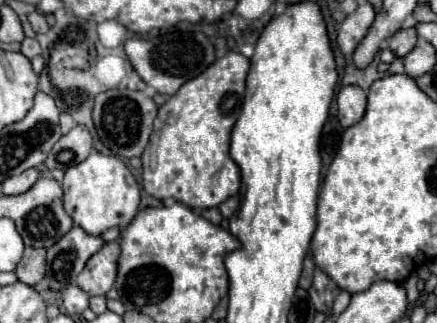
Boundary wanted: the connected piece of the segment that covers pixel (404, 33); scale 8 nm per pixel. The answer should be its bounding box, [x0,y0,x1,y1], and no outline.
[390,27,418,57]

